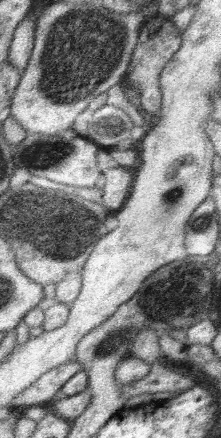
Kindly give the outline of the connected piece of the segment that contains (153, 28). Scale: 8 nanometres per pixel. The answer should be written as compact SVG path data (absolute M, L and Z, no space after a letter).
M158 16L148 20L142 28L140 28L140 36L138 36L138 44L134 48L130 66L128 66L128 74L124 76L124 82L130 82L134 86L138 86L140 90L140 112L146 116L156 116L162 110L162 90L160 90L160 72L162 68L172 62L172 56L178 52L182 44L182 32L176 30L176 26L166 20L164 16Z

